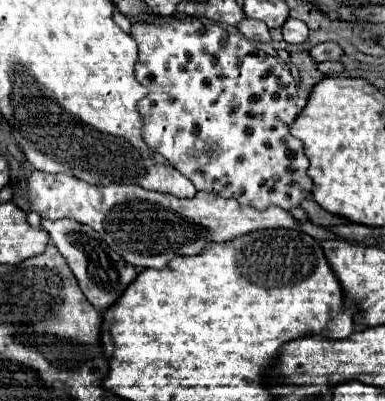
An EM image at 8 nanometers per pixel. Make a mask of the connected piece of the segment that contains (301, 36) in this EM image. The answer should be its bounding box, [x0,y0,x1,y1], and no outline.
[283,19,309,43]

